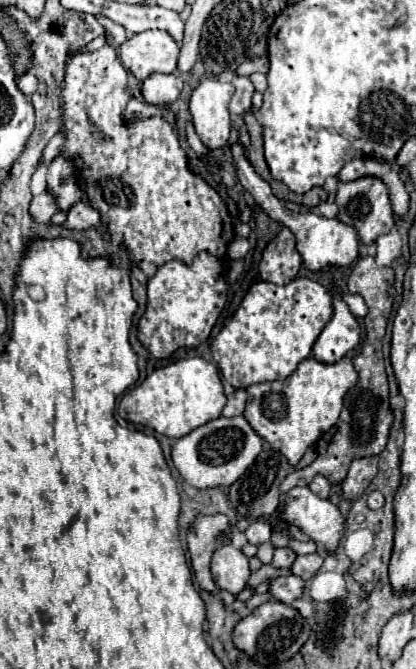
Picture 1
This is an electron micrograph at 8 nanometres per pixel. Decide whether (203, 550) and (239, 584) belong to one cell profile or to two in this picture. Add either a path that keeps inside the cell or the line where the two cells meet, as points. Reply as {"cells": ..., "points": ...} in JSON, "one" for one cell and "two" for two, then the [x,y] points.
{"cells":"two","points":[[218,591],[216,588],[215,580],[213,579],[210,570],[213,553],[215,553],[215,551],[217,551],[219,547],[231,544]]}

